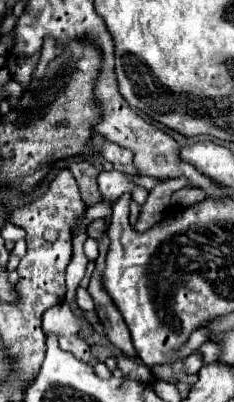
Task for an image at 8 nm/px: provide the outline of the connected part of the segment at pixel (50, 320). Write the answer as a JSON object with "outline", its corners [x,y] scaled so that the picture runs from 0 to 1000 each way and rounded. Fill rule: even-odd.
{"outline":[[[291,756],[222,761],[188,776],[179,791],[179,821],[197,836],[308,836],[342,816],[342,796],[299,776]]]}

